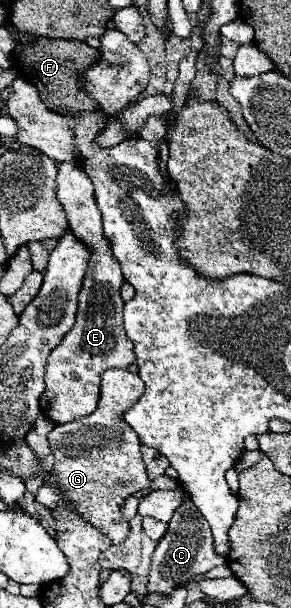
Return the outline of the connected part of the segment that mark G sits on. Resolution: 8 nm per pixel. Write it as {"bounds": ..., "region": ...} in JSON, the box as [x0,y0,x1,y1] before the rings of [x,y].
{"bounds":[35,368,180,542],"region":[[[111,368],[111,370],[103,372],[103,376],[101,376],[101,394],[99,394],[97,410],[89,416],[83,416],[83,418],[75,420],[75,422],[55,424],[55,428],[47,436],[51,454],[55,456],[55,466],[53,466],[47,482],[43,482],[39,486],[35,500],[45,504],[47,508],[63,506],[71,512],[77,512],[83,520],[87,520],[99,532],[103,532],[111,542],[123,542],[127,538],[129,526],[127,526],[127,520],[123,520],[121,514],[119,514],[119,508],[125,502],[125,498],[129,498],[131,494],[149,487],[154,490],[175,490],[180,485],[177,480],[166,475],[158,477],[154,484],[149,482],[147,472],[145,472],[145,464],[143,464],[143,458],[141,458],[141,450],[139,450],[139,446],[141,446],[139,436],[135,434],[135,430],[123,418],[125,410],[131,408],[131,404],[135,404],[135,400],[139,400],[139,396],[143,396],[143,390],[145,390],[145,384],[137,374],[133,374],[129,370],[113,370]]]}

